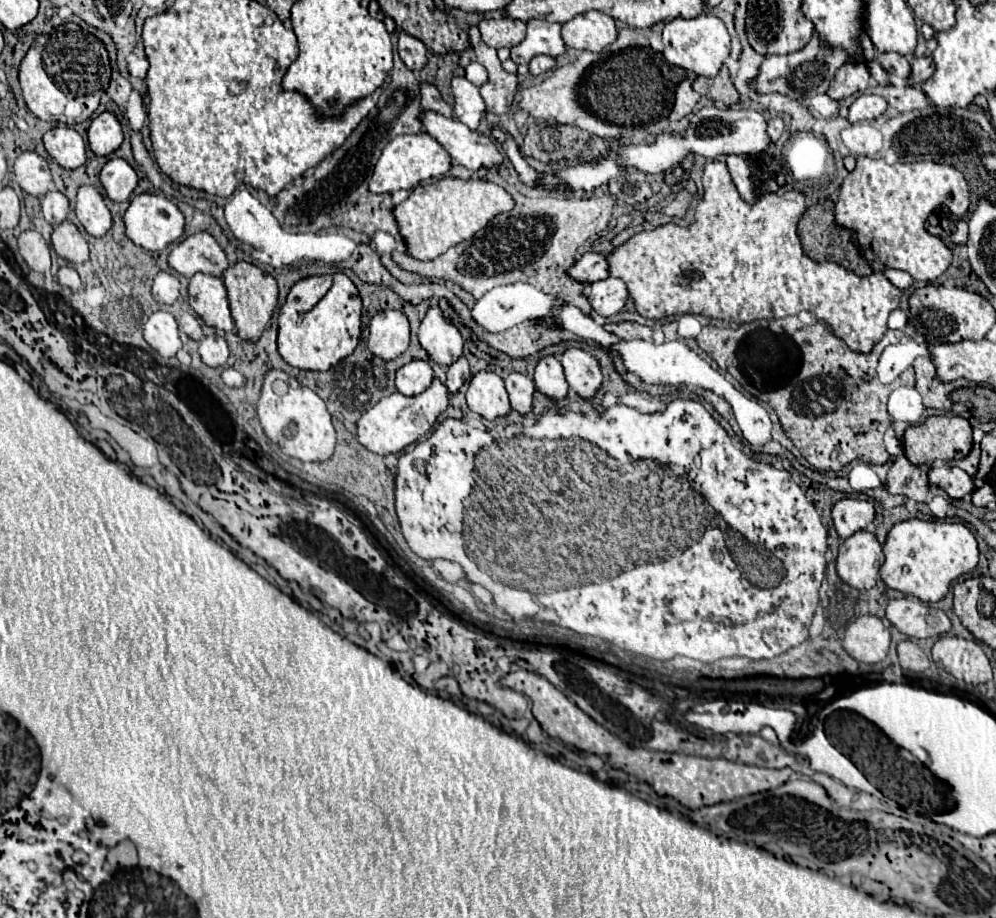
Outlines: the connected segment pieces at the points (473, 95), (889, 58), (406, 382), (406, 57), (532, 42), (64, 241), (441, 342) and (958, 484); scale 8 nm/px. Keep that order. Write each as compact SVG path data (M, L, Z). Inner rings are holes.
M453 78L451 88L455 96L455 106L453 106L455 118L459 118L471 130L477 130L485 110L485 102L479 94L479 88L471 84L467 78Z
M893 52L877 54L877 62L879 62L889 74L895 74L895 76L899 76L899 78L909 78L909 74L911 74L911 62L909 62L905 56L899 56L899 54L893 54Z
M413 360L397 370L397 390L405 396L417 396L425 392L433 382L433 370L425 360Z
M399 32L397 52L399 52L401 60L405 62L405 66L415 74L427 64L427 48L425 48L425 44L421 40L413 38L407 32Z
M529 20L527 36L521 44L511 48L511 60L515 64L527 64L537 54L559 56L563 54L565 44L561 38L561 24L551 24L545 20Z
M67 220L61 222L53 230L51 244L53 244L53 250L57 252L57 256L61 256L63 260L67 260L71 264L83 264L83 262L89 260L87 242L83 240L83 236L77 230L77 226L67 222Z
M433 306L419 328L419 342L441 366L451 366L463 354L463 338L455 326L451 326L443 312Z
M935 466L929 470L929 482L939 486L943 492L947 492L949 498L963 498L965 494L971 494L975 490L971 476L967 476L965 470L957 466Z

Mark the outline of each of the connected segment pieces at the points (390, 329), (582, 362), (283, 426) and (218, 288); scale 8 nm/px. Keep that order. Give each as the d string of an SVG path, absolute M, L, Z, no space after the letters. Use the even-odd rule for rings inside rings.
M399 310L377 312L369 324L367 348L373 356L389 362L409 346L409 322Z
M579 348L565 350L559 360L565 368L571 390L575 390L583 400L591 400L603 382L597 360L589 352Z
M271 370L265 376L261 398L257 404L257 416L267 438L275 442L283 454L293 456L301 462L321 462L333 456L335 428L331 422L331 414L325 408L325 402L315 392L311 392L307 386L301 386L295 378L287 376L285 372ZM277 380L287 384L287 392L279 394L273 390L273 384Z
M195 274L189 280L189 304L207 326L225 332L231 332L235 328L229 312L227 290L221 278L209 274Z

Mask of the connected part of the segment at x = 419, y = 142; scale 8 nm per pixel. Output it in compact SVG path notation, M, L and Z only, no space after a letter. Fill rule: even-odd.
M427 132L403 134L403 136L393 138L385 146L379 162L375 164L373 176L369 180L369 192L373 192L373 194L383 194L383 192L391 194L391 192L397 192L397 190L413 190L423 180L447 174L449 168L451 168L451 156Z

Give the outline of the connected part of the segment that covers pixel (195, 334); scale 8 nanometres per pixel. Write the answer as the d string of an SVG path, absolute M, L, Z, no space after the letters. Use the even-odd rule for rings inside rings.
M183 314L179 318L179 328L191 338L191 340L201 340L203 332L201 332L201 324L193 314Z

